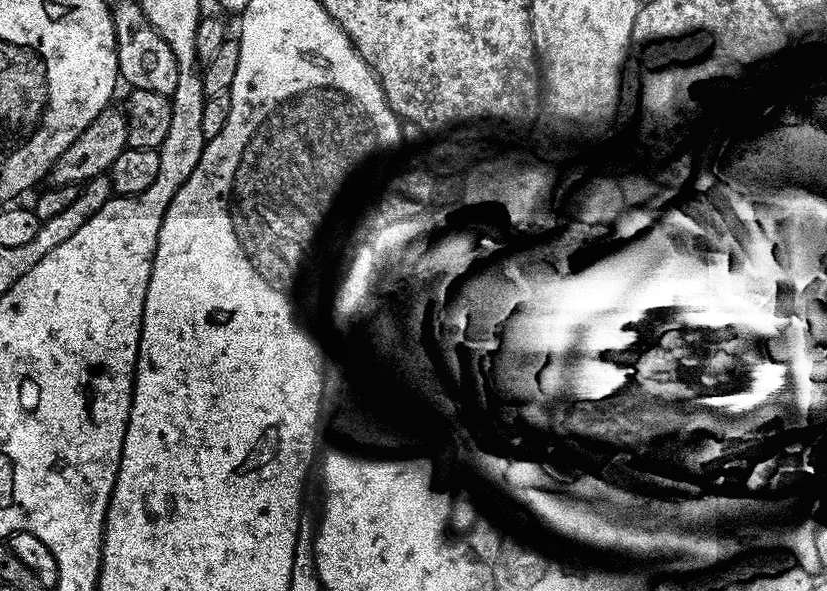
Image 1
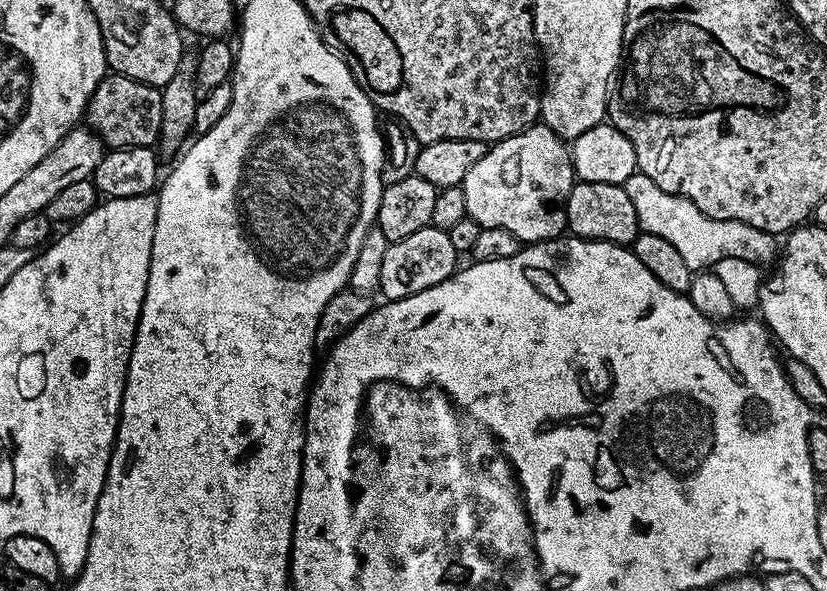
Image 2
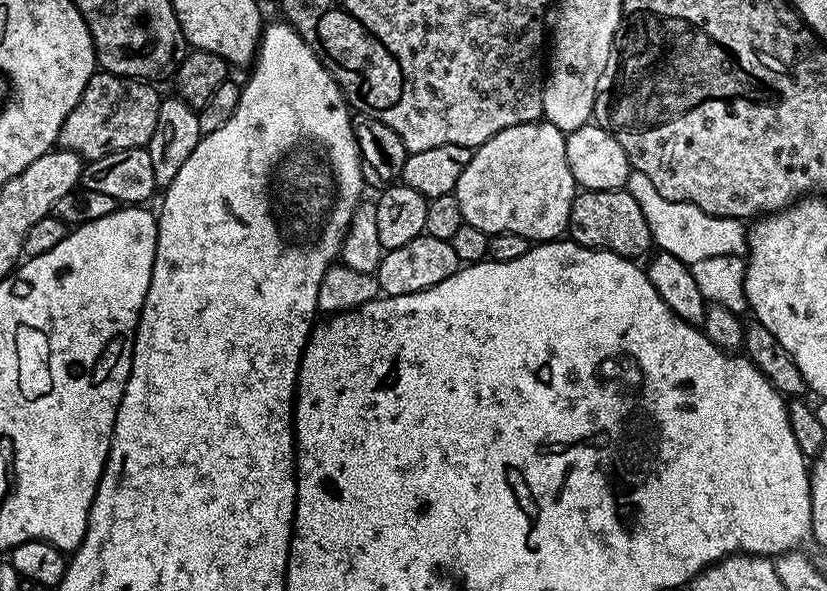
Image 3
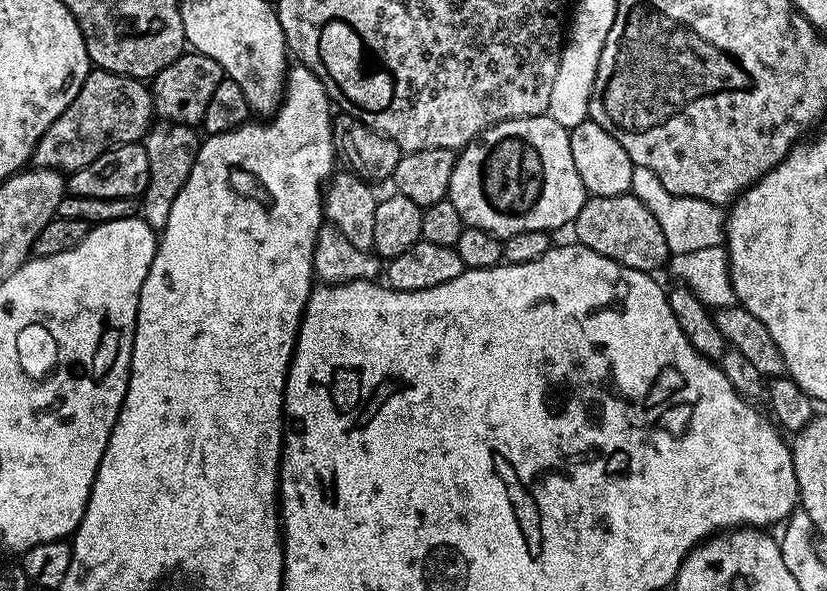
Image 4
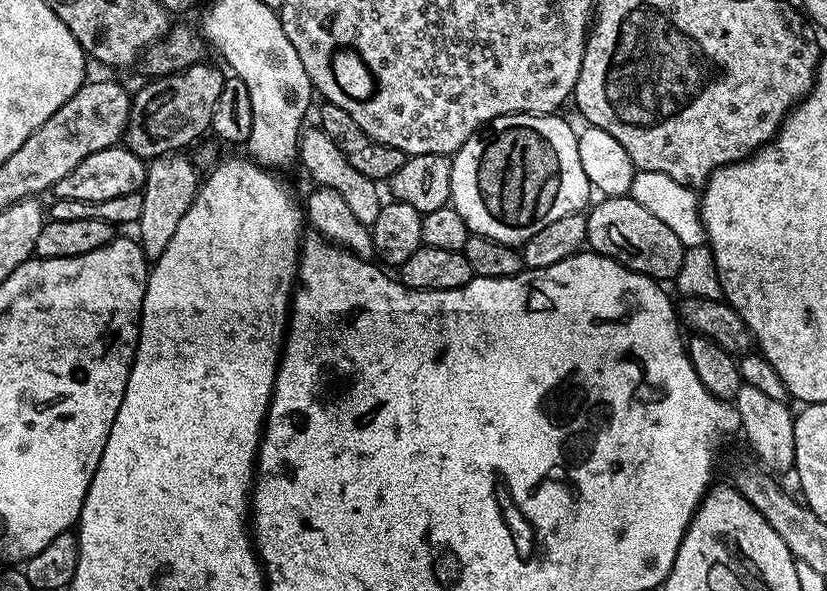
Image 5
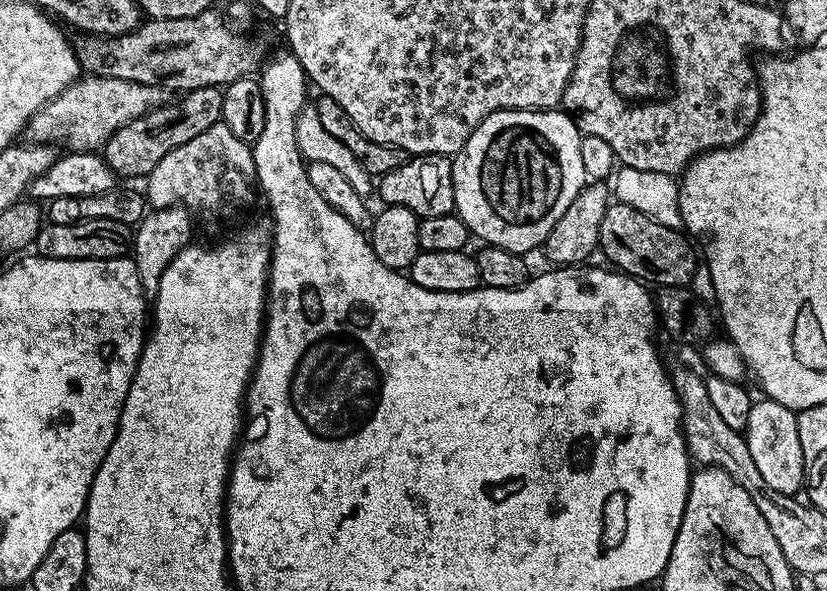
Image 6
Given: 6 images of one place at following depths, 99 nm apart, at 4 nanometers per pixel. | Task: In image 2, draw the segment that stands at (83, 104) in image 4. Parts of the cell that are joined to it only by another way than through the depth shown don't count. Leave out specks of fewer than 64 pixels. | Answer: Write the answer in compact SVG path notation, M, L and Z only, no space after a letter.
M115 74L105 75L88 103L87 127L91 128L109 149L152 148L162 130L162 94L159 88Z

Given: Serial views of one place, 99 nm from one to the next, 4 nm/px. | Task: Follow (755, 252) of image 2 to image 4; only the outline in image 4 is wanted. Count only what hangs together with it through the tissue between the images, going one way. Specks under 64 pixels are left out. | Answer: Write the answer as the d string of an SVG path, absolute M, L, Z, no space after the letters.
M633 167L631 195L636 196L658 218L658 226L662 226L662 234L666 234L666 246L669 253L677 257L692 250L718 247L726 240L726 212L719 204L711 204L702 198L686 198L675 196L658 182L658 174L654 170Z

